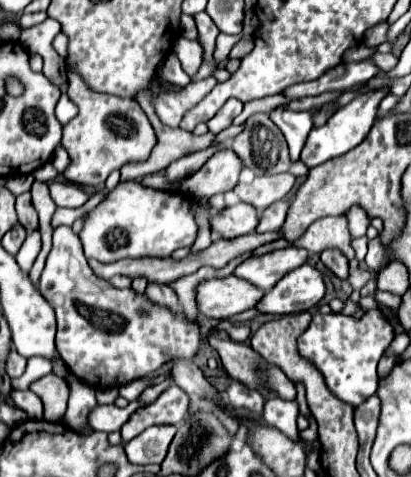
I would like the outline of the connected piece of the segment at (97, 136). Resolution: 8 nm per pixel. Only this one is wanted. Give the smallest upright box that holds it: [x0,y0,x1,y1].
[61,71,153,185]

